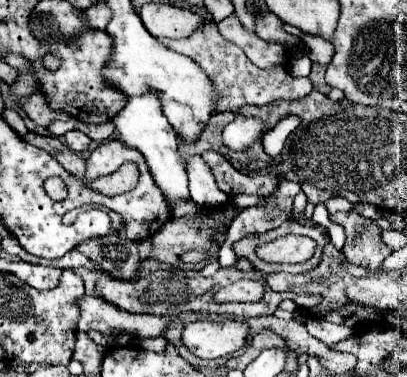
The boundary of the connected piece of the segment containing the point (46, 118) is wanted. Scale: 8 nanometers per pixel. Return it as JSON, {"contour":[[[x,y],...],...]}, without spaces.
{"contour":[[[39,91],[24,100],[20,107],[28,118],[42,127],[48,127],[56,119],[62,119],[62,121],[68,121],[70,119],[70,115],[64,113],[64,111],[60,111],[60,113],[58,111],[52,111],[48,107],[44,95],[40,95]]]}

